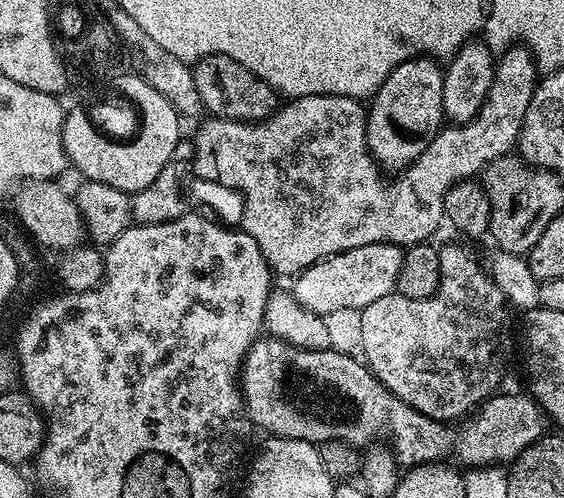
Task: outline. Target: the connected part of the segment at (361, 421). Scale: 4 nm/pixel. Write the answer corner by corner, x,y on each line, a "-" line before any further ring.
261,337
252,344
240,373
240,390
244,397
244,409
253,428
261,427
269,436
278,439
304,439
317,445
337,439
349,443
351,447
364,449
370,441
376,441
379,435
388,435
387,446
401,468
422,466
449,458
451,453
457,464
465,463
468,469
481,465
508,465
536,439
545,434
546,414
531,394
500,395
493,394
480,404
478,410
467,420
465,427
455,431
455,426
447,422
431,419
418,409
406,405
396,395
391,395
368,370
359,358
343,355
337,349
326,351
306,351
303,347
292,347
275,337

